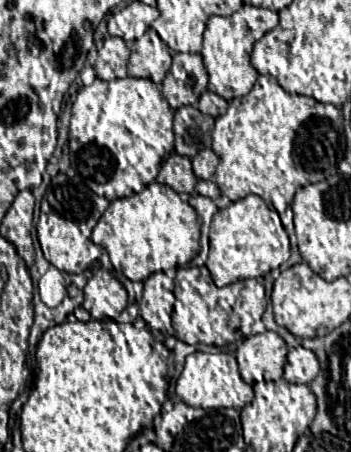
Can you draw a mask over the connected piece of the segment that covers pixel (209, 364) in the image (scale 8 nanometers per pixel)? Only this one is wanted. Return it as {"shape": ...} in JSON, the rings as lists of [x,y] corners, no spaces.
{"shape":[[[194,352],[186,358],[184,370],[176,382],[176,394],[190,406],[196,408],[236,408],[242,410],[246,404],[252,402],[254,390],[248,386],[240,372],[234,354],[228,352],[216,352],[216,354],[206,354],[206,352]]]}

